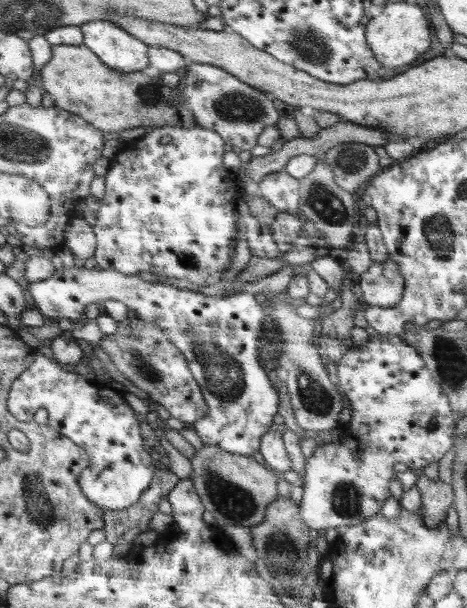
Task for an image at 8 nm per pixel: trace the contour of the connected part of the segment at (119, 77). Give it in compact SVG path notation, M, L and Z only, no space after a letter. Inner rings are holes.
M57 45L54 46L54 55L51 62L45 66L41 72L44 88L56 102L56 106L63 108L75 115L85 117L91 124L105 132L121 132L122 130L139 128L144 126L150 130L154 127L176 126L191 128L197 126L193 113L185 105L183 95L177 91L163 85L161 73L146 69L139 72L121 72L116 68L111 68L105 64L101 57L93 52L92 48L85 45ZM161 100L167 100L169 108L175 108L181 124L161 124Z

